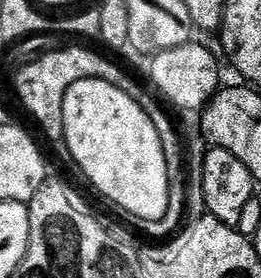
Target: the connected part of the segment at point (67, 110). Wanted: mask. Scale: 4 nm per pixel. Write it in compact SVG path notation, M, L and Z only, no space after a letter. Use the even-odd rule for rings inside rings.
M90 78L81 80L69 88L63 105L63 141L65 150L83 169L83 174L108 198L135 218L144 218L158 224L169 208L169 168L165 164L165 148L161 148L161 136L153 128L153 120L141 112L141 108L121 88L105 84L105 80Z

